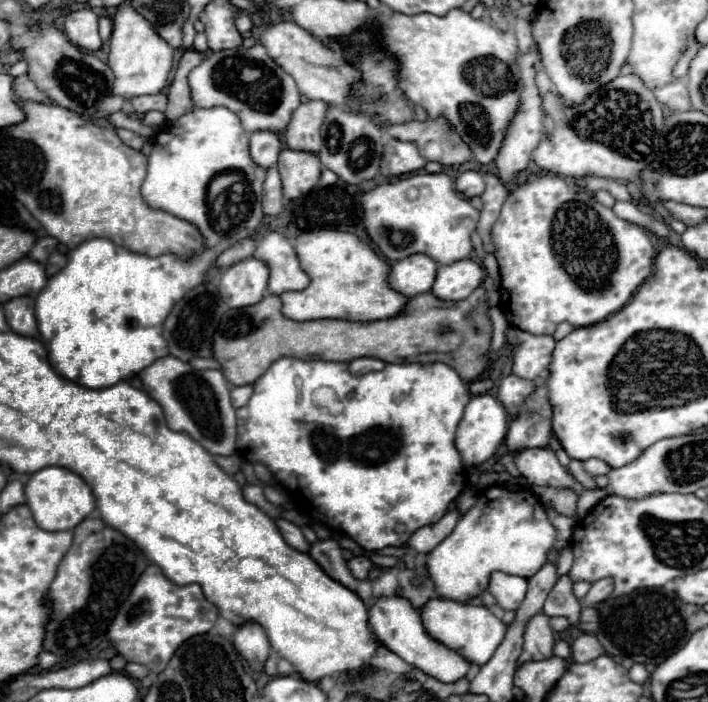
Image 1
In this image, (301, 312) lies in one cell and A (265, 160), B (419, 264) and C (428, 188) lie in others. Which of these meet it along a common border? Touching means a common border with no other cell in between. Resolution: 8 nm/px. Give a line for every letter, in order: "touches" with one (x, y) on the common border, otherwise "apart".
A: apart
B: touches (392, 287)
C: touches (378, 252)

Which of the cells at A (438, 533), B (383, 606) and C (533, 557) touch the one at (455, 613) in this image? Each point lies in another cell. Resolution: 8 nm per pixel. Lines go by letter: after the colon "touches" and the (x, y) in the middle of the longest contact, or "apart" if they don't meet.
A: apart
B: touches (443, 643)
C: touches (455, 600)

